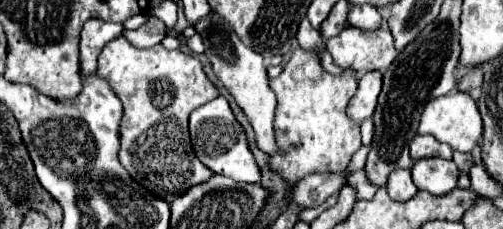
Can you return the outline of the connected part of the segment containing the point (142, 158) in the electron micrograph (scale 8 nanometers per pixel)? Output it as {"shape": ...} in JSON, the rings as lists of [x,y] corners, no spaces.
{"shape":[[[115,38],[103,48],[97,72],[99,78],[111,84],[113,92],[123,102],[125,112],[119,124],[119,160],[135,182],[171,204],[191,186],[213,176],[209,168],[203,168],[191,148],[187,120],[197,106],[217,98],[219,92],[209,82],[201,62],[193,54],[181,50],[169,52],[161,44],[139,50],[127,40]]]}

